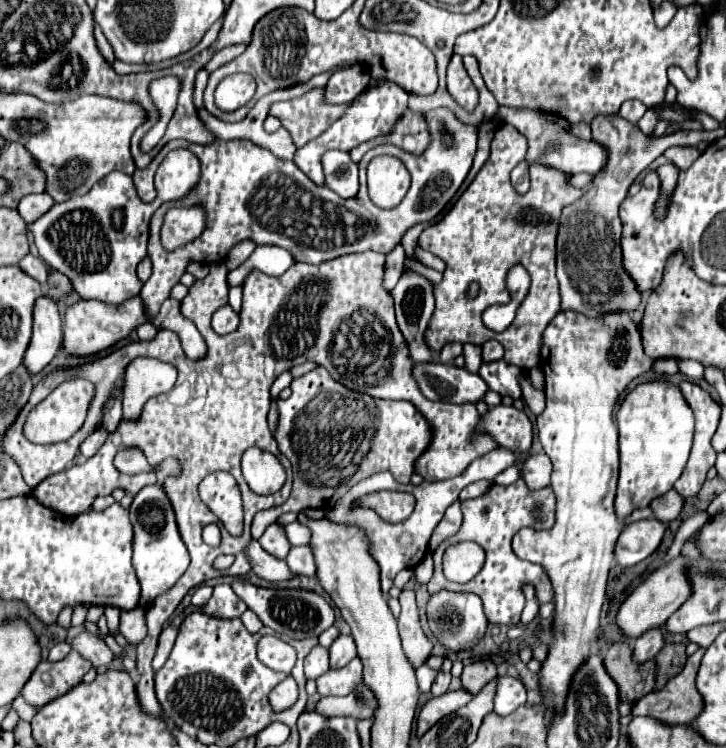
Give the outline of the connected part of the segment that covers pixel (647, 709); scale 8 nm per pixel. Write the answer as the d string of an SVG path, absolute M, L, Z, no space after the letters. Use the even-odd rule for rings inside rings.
M705 649L693 653L683 671L669 679L669 683L659 689L651 691L643 699L639 699L633 707L633 715L651 715L669 725L675 723L691 723L695 715L703 711L703 697L695 687L695 677L699 663L705 655Z

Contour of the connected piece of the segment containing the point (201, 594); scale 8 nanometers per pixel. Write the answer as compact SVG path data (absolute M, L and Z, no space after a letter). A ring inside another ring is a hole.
M201 585L201 587L199 587L195 593L193 593L191 603L193 603L195 607L203 607L203 605L209 601L211 593L213 593L213 587L211 587L211 585Z

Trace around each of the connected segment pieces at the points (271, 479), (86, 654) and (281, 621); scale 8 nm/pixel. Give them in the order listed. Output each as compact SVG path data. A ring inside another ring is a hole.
M251 447L243 453L243 477L253 493L271 495L277 493L285 483L285 469L269 451Z
M87 631L79 633L79 635L73 639L71 647L73 647L83 659L91 661L93 667L109 665L111 659L113 659L111 649L109 649L101 639L97 639L95 635L91 635L91 633L87 633Z
M237 581L231 587L237 593L237 597L243 599L247 607L257 613L263 625L271 627L275 633L287 635L289 639L319 637L325 629L329 629L335 623L333 607L323 599L321 593L315 593L311 589L267 589L243 581Z

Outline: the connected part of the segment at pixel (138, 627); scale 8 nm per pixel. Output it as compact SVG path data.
M135 607L135 609L131 609L131 611L121 611L119 633L121 633L129 643L137 645L137 643L147 635L145 609L143 609L143 607Z

